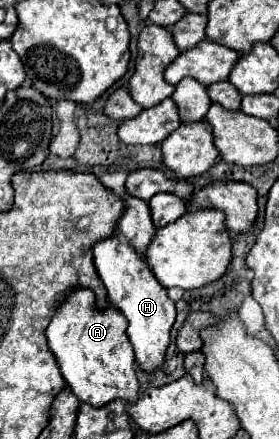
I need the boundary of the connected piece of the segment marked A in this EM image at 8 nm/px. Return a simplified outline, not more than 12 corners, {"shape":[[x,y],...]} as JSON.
{"shape":[[69,293],[45,337],[81,403],[137,401],[115,305]]}

